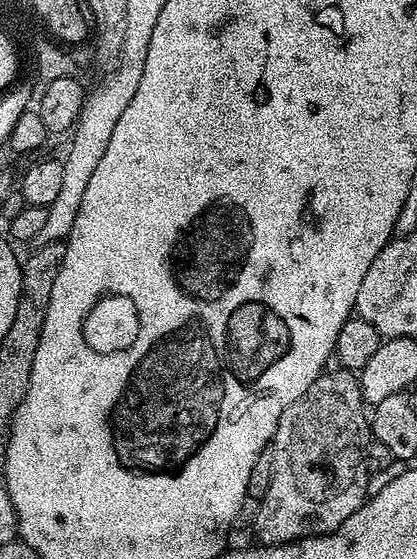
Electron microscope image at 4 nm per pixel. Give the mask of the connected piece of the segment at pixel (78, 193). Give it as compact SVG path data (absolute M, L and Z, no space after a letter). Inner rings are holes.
M135 42L135 52L127 52L127 68L116 64L117 80L104 79L87 92L87 100L83 103L83 109L79 115L79 121L74 126L73 135L70 137L71 145L67 153L61 156L65 175L58 192L56 200L48 206L45 214L41 234L33 241L35 248L45 246L49 242L66 241L71 232L73 218L77 216L77 210L81 206L81 197L85 194L85 186L89 186L89 178L93 175L93 169L97 162L101 162L101 154L105 154L105 146L109 146L109 138L113 135L113 129L117 127L117 121L121 119L122 112L129 107L133 93L137 85L141 83L141 70L145 70L145 53L143 46L145 42ZM75 136L75 137L74 137Z

